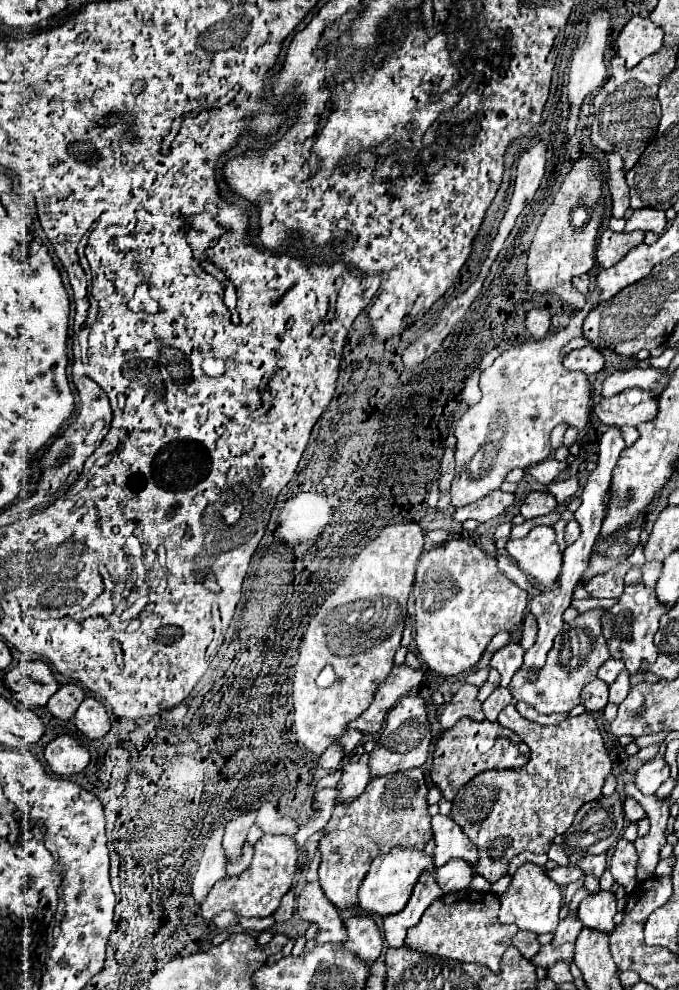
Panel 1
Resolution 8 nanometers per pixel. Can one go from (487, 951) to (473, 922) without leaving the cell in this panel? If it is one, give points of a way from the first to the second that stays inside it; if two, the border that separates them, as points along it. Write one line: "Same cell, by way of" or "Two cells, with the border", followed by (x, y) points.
Same cell, by way of (478, 937)

